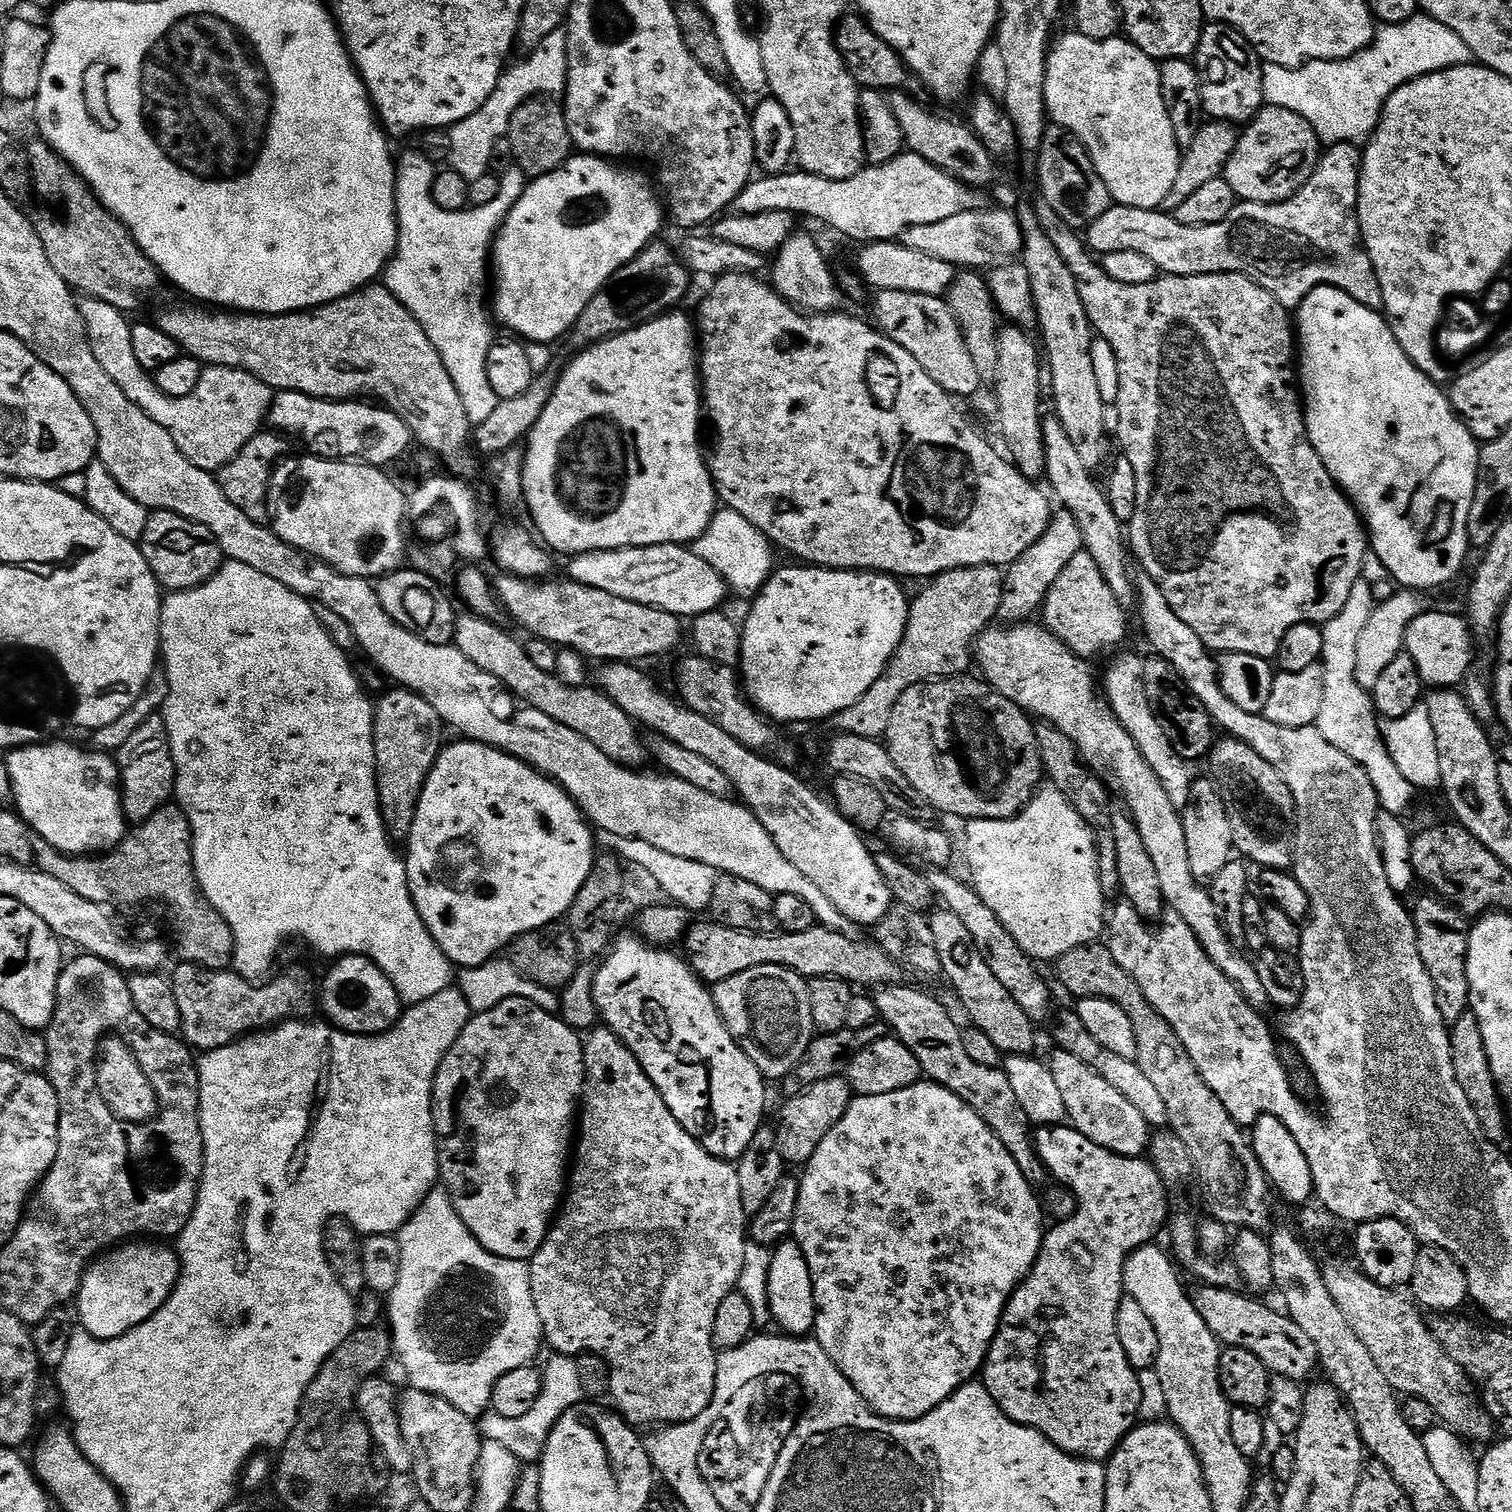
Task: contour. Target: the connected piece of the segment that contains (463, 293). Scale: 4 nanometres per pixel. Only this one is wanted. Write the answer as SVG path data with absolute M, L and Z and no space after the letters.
M418 150L399 157L396 165L398 242L396 253L382 273L382 283L426 330L426 338L434 342L434 350L438 350L442 366L446 366L446 374L450 374L462 398L466 418L475 426L486 422L500 401L486 374L487 355L494 343L494 320L489 305L488 308L484 305L484 283L490 280L492 244L530 180L522 169L513 166L500 176L500 193L494 202L451 212L434 202L432 187L437 171L437 165L431 164Z

